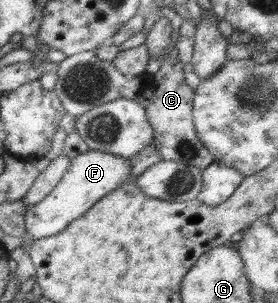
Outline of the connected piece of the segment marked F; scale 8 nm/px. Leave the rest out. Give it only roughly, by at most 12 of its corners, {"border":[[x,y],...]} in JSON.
{"border":[[74,157],[24,215],[26,244],[61,233],[133,181],[129,157]]}

